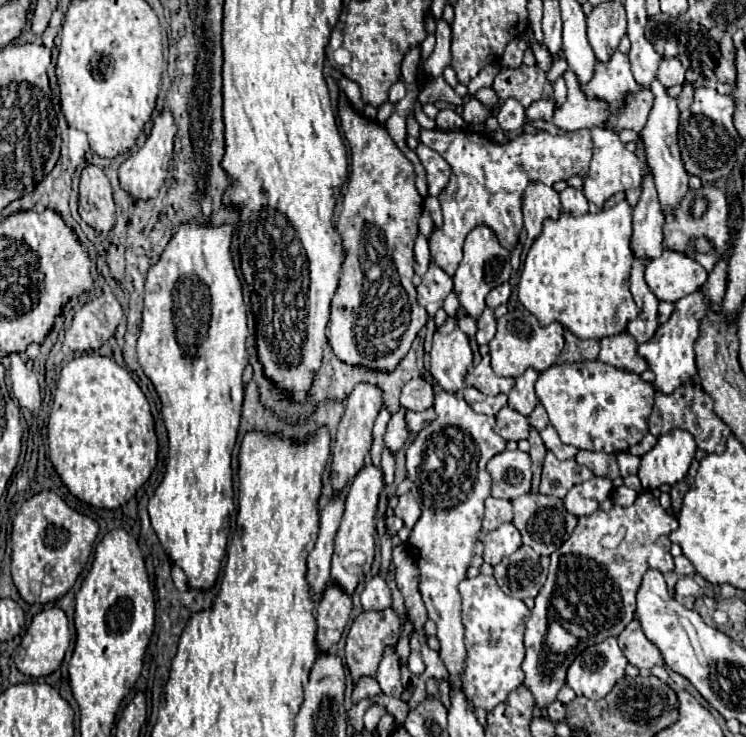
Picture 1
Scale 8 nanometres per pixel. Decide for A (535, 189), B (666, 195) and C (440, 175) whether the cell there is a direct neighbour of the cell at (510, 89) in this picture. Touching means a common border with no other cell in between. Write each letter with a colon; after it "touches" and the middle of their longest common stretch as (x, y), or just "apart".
A: apart
B: apart
C: apart

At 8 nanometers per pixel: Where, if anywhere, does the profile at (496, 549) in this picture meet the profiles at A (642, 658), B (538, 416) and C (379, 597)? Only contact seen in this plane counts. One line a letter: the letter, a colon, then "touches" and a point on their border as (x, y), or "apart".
A: apart
B: apart
C: apart

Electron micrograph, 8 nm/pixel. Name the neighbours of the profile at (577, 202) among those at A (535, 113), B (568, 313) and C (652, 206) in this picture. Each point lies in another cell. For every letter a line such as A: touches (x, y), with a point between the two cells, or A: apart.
A: apart
B: touches (575, 215)
C: apart

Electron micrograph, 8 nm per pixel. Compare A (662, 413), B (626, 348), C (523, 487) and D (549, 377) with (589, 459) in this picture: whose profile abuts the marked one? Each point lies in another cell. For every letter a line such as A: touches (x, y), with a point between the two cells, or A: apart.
A: apart
B: apart
C: apart
D: touches (598, 450)

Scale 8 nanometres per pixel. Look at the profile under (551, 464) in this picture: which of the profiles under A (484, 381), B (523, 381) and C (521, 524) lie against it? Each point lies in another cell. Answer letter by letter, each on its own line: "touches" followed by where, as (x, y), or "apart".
A: apart
B: apart
C: touches (550, 495)

